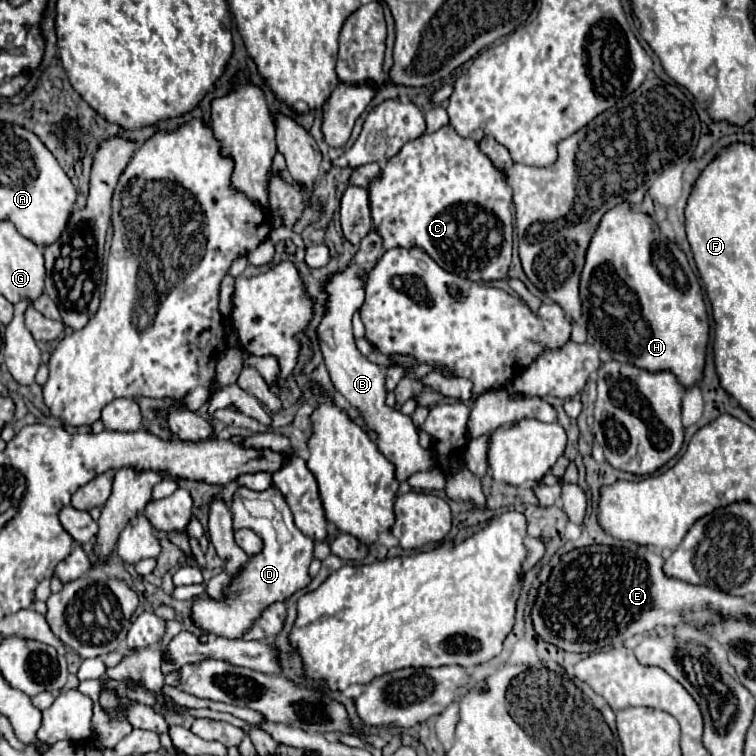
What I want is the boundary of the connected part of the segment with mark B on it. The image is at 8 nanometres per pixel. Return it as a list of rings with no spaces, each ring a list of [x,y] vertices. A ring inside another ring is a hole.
[[[370,232],[360,242],[358,248],[360,250],[356,252],[352,264],[342,274],[336,274],[334,278],[330,278],[326,284],[326,292],[328,292],[330,300],[328,300],[326,316],[324,316],[322,324],[318,326],[318,338],[320,338],[320,348],[322,348],[324,362],[328,366],[334,388],[362,414],[368,430],[376,432],[378,450],[396,466],[396,476],[400,482],[404,482],[416,472],[436,470],[438,462],[436,462],[432,450],[426,450],[420,446],[418,432],[416,432],[416,426],[412,424],[412,418],[386,404],[386,388],[384,388],[386,368],[368,362],[354,344],[352,314],[364,302],[364,284],[360,280],[360,274],[370,272],[372,266],[376,264],[376,260],[382,256],[382,240],[378,240],[378,236],[374,236],[374,232]]]

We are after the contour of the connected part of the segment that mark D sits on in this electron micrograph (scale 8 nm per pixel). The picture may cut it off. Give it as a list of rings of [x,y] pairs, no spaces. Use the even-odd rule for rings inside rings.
[[[240,488],[230,504],[232,514],[234,514],[234,531],[242,528],[254,530],[262,538],[262,550],[254,556],[248,558],[248,562],[232,576],[228,582],[222,600],[214,600],[208,596],[198,596],[192,604],[192,622],[206,634],[238,640],[242,638],[256,620],[260,620],[262,612],[276,604],[284,602],[298,590],[306,588],[310,584],[308,576],[308,566],[312,562],[312,538],[302,534],[294,520],[292,512],[282,500],[282,494],[276,488],[268,488],[264,492],[254,492],[250,488]],[[246,502],[272,502],[274,504],[274,514],[272,516],[254,516],[246,508]]]

